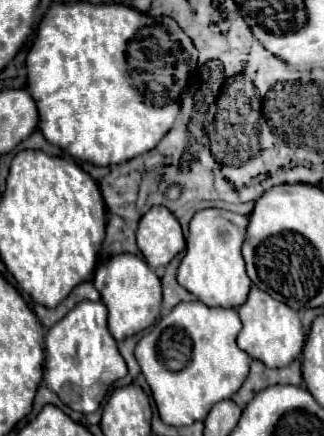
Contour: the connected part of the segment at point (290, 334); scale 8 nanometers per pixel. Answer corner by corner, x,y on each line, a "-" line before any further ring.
252,286
248,300
238,308
240,320
242,320
242,332
238,334
238,346
248,352
252,358
264,362
270,368
286,366
292,362
304,346
304,328
298,318
298,312
292,310
288,304
274,300
268,292
262,292
260,288

